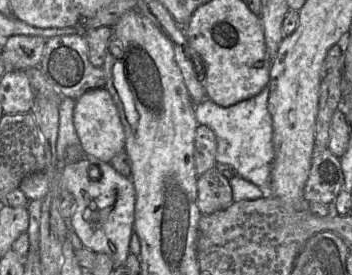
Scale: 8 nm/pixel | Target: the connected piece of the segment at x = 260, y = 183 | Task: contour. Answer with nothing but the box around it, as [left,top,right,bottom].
[195,84,274,190]

